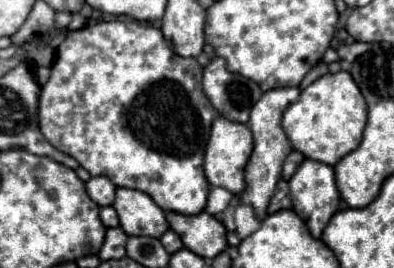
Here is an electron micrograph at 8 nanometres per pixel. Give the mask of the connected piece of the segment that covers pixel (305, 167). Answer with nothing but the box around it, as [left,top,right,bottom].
[289,160,339,238]

